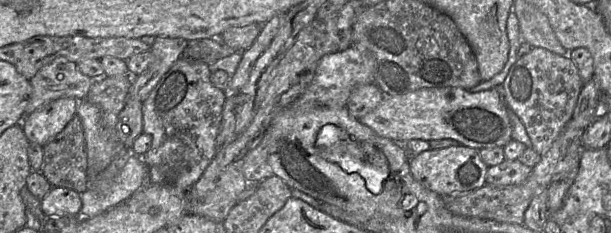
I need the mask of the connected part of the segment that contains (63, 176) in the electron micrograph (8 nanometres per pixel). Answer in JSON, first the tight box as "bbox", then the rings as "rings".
{"bbox":[41,115,89,195],"rings":[[[76,115],[67,126],[44,147],[41,173],[53,188],[73,190],[82,195],[89,186],[86,142],[81,119]]]}

